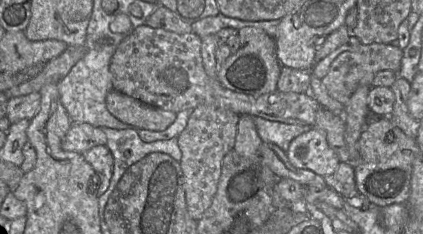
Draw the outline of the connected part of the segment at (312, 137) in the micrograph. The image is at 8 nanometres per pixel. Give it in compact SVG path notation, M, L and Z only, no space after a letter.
M315 127L294 138L286 154L293 166L322 177L333 174L340 162L328 145L325 134Z

